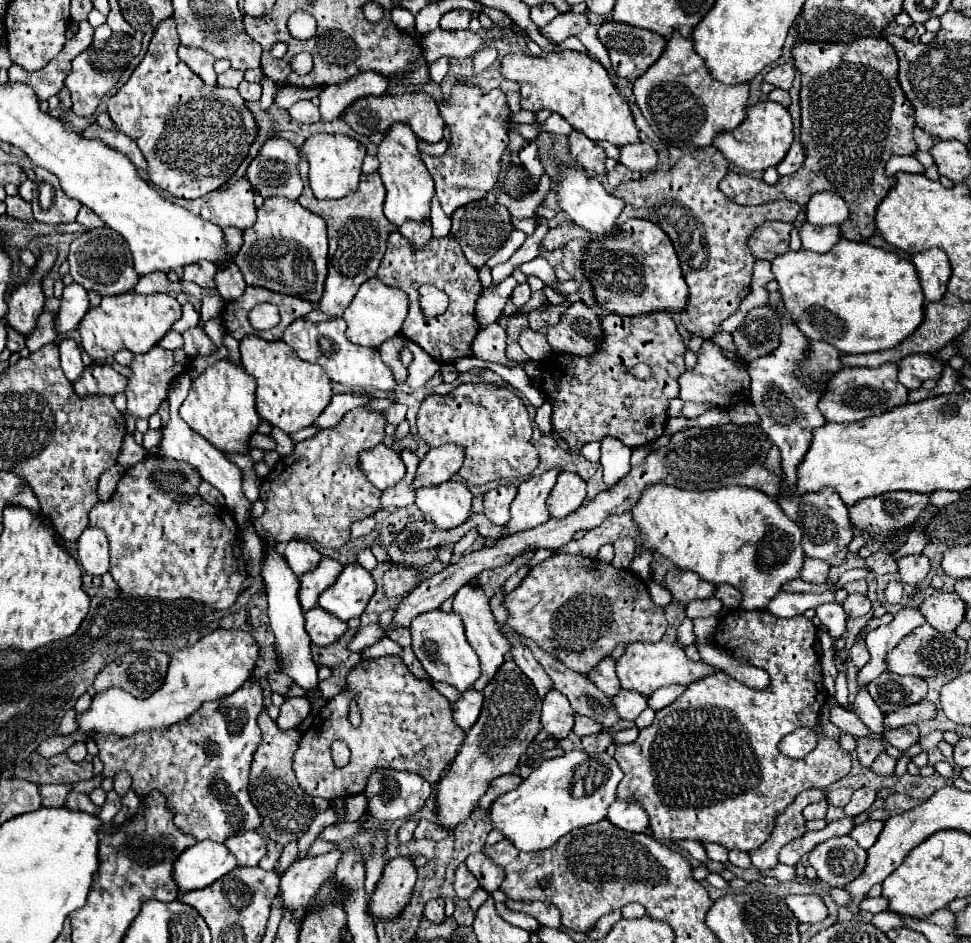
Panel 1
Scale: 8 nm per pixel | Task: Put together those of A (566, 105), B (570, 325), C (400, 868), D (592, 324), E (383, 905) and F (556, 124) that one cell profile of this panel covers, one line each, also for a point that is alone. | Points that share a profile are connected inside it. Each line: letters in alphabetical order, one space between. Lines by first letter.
A
B D
C E
F

